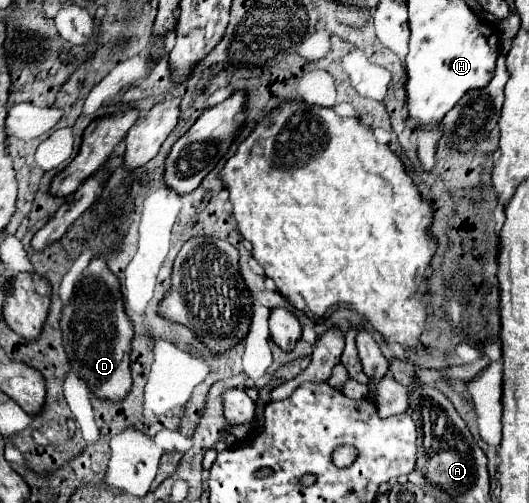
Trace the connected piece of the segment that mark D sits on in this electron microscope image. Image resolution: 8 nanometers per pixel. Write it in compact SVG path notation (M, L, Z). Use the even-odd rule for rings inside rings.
M96 255L82 271L72 299L62 307L60 327L70 367L76 367L76 375L82 375L90 393L98 399L126 399L132 387L130 343L134 337L134 323L124 311L120 281L108 269L104 255Z

